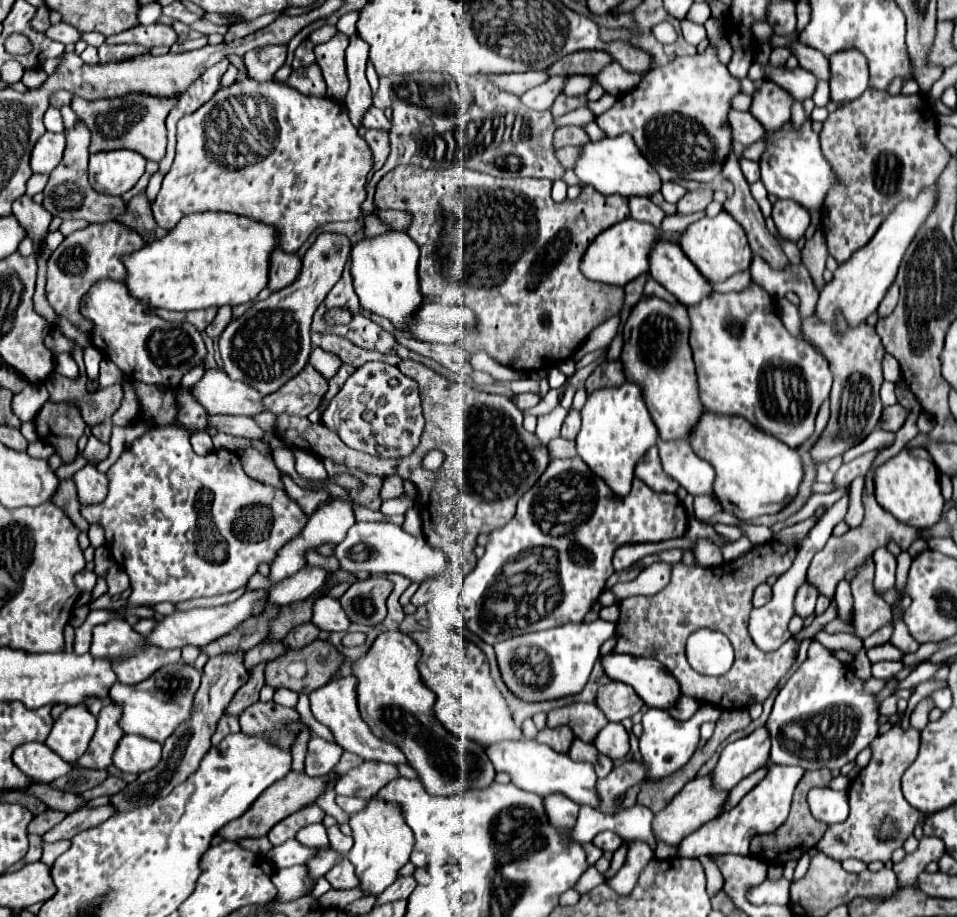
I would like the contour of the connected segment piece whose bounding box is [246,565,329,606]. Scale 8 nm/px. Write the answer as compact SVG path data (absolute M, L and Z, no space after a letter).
M305 565L293 577L271 585L271 581L267 577L257 572L249 580L246 589L265 588L269 594L269 602L285 606L289 605L291 601L303 601L305 597L309 597L317 587L321 587L325 583L327 575L329 575L329 571L325 571L321 567Z

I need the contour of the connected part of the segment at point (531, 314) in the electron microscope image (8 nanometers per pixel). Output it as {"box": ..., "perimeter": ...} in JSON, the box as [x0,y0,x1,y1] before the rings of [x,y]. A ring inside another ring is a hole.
{"box":[365,163,629,371],"perimeter":[[[455,163],[449,169],[423,169],[419,165],[399,165],[393,171],[389,171],[377,185],[375,191],[375,213],[365,217],[365,237],[375,237],[381,233],[389,233],[391,227],[385,225],[383,221],[379,221],[377,211],[383,209],[397,209],[397,211],[409,211],[413,215],[411,225],[407,227],[407,235],[417,243],[421,257],[419,257],[419,277],[421,277],[421,291],[425,301],[433,301],[433,303],[443,303],[443,305],[467,305],[475,311],[477,315],[477,333],[469,335],[461,347],[467,349],[469,353],[475,353],[477,349],[487,351],[495,361],[499,361],[501,365],[507,365],[515,371],[539,371],[545,367],[553,367],[569,357],[573,357],[577,353],[577,349],[583,345],[585,337],[601,323],[605,323],[609,317],[619,315],[621,305],[623,305],[623,289],[621,287],[613,287],[613,285],[605,285],[605,283],[595,283],[583,277],[583,273],[579,271],[581,265],[581,257],[585,255],[585,249],[589,247],[589,243],[605,229],[609,229],[611,225],[629,219],[629,199],[627,197],[617,197],[617,195],[601,195],[597,193],[591,185],[585,185],[581,189],[581,195],[577,199],[565,199],[561,203],[555,203],[551,199],[551,181],[549,179],[497,179],[491,175],[483,175],[477,171],[467,169],[464,163]]]}

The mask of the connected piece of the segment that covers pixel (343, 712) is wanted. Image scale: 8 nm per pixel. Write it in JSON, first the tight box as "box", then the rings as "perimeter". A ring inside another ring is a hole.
{"box":[309,677,409,765],"perimeter":[[[343,677],[339,681],[331,681],[331,683],[315,689],[313,693],[309,693],[309,699],[311,699],[311,711],[313,711],[315,719],[331,729],[335,741],[345,751],[351,751],[367,761],[383,761],[383,763],[391,763],[391,765],[409,763],[397,745],[375,737],[371,733],[369,725],[361,719],[359,709],[357,709],[357,697],[355,697],[355,677]]]}

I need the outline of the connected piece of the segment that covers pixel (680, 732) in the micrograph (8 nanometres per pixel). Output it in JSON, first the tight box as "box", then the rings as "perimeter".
{"box":[639,705,721,781],"perimeter":[[[701,705],[697,713],[687,721],[677,721],[667,711],[661,711],[661,709],[649,709],[643,715],[643,735],[639,737],[643,763],[647,765],[647,779],[657,781],[681,769],[691,759],[691,755],[699,745],[699,727],[705,721],[717,721],[719,715],[721,715],[721,709],[715,705]]]}

